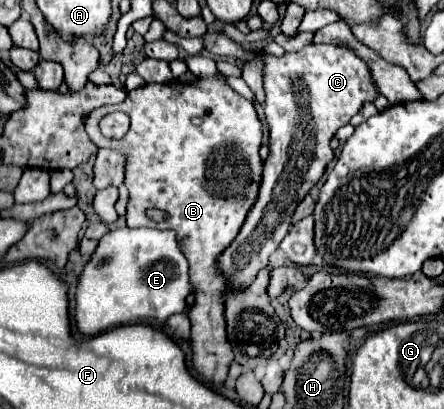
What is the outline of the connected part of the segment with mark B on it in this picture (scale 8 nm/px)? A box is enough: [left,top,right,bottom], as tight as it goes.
[86,77,262,387]

